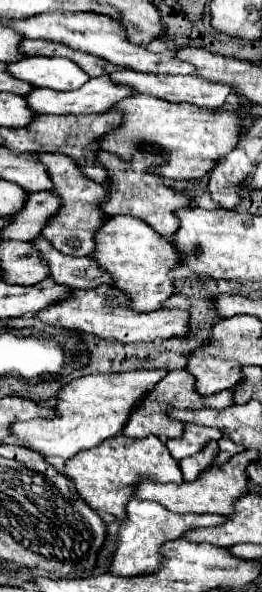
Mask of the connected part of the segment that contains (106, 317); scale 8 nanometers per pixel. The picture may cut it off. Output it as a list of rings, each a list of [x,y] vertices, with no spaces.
[[[101,284],[91,290],[71,290],[71,296],[63,300],[63,304],[51,304],[43,312],[37,312],[43,324],[49,324],[57,330],[73,330],[87,332],[97,338],[111,338],[119,342],[153,342],[155,338],[173,338],[185,336],[187,332],[187,310],[155,310],[155,312],[135,312],[125,306],[127,298],[113,286]]]

